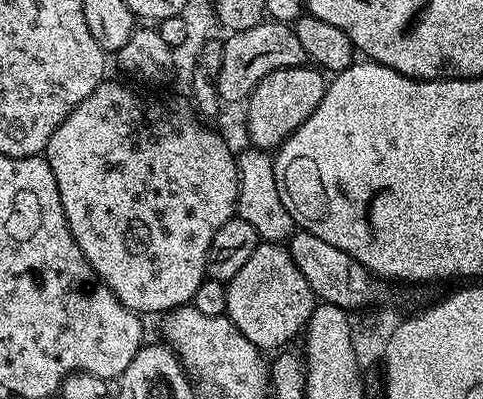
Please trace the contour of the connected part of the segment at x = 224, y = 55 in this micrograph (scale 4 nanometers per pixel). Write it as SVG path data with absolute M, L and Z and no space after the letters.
M266 19L251 31L229 33L221 47L221 70L215 74L215 84L222 102L244 102L248 94L271 71L306 64L307 58L292 24Z

